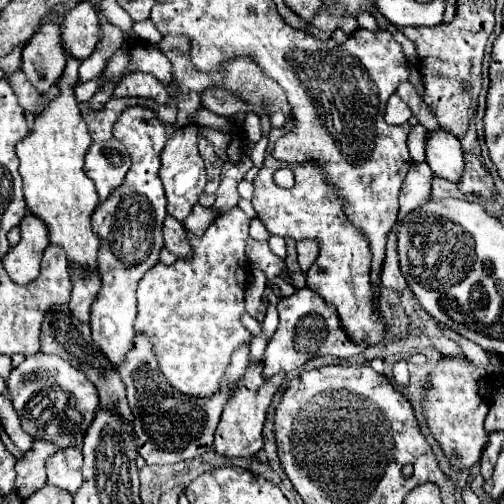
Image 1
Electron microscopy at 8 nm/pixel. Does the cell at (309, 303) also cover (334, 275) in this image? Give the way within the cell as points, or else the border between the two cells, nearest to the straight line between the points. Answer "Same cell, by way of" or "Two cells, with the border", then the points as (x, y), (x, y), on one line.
Two cells, with the border (306, 287), (316, 292), (317, 295), (320, 295), (326, 301), (326, 304), (336, 309), (341, 331), (348, 335), (350, 340)

